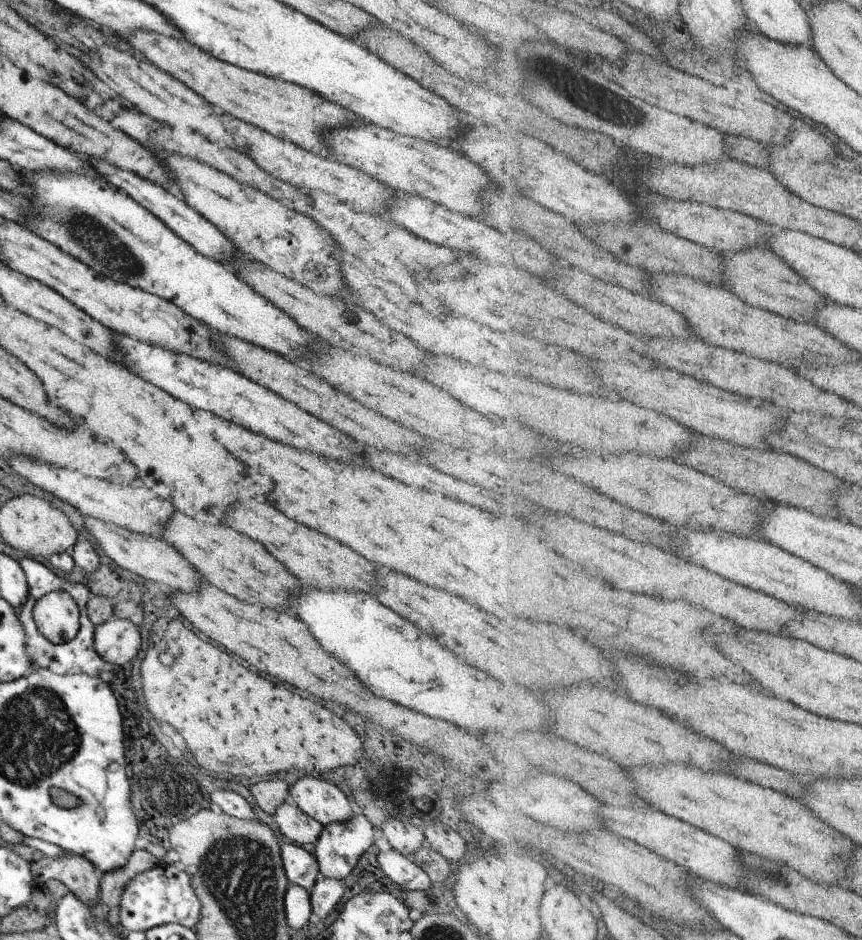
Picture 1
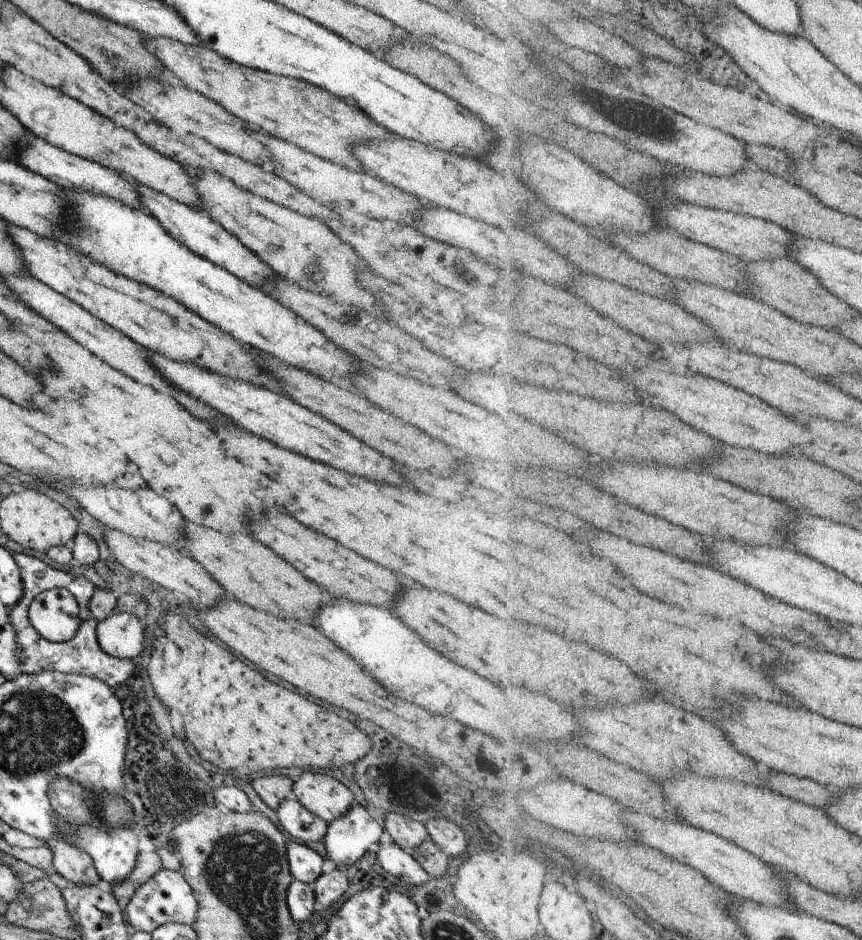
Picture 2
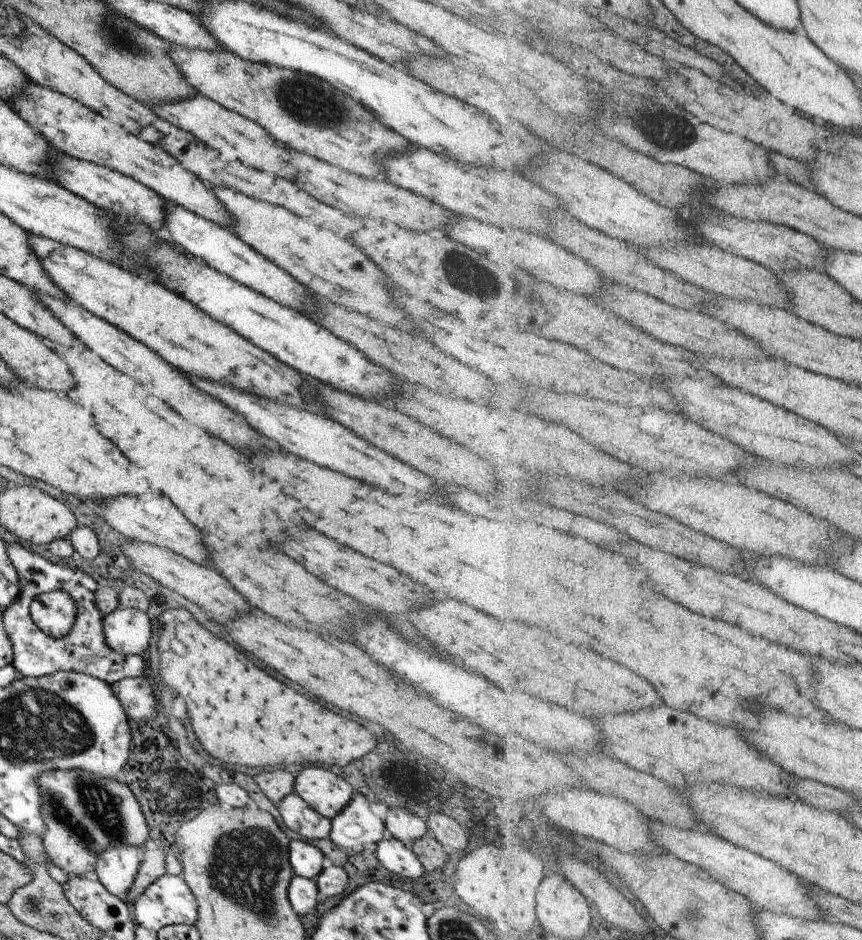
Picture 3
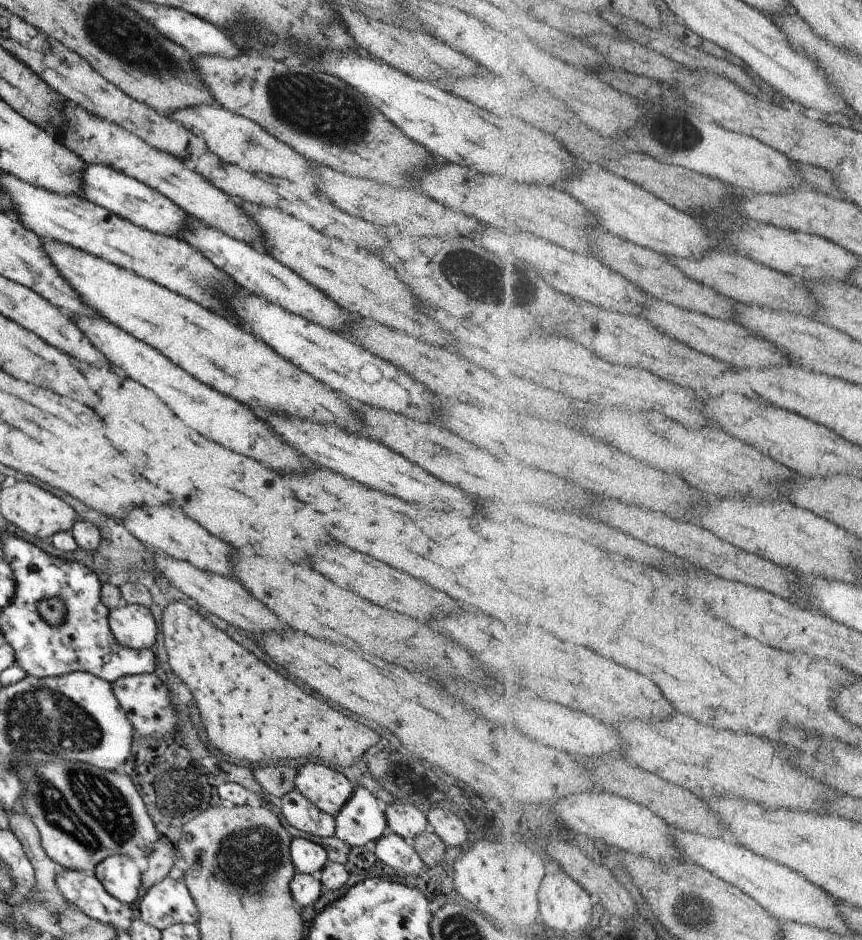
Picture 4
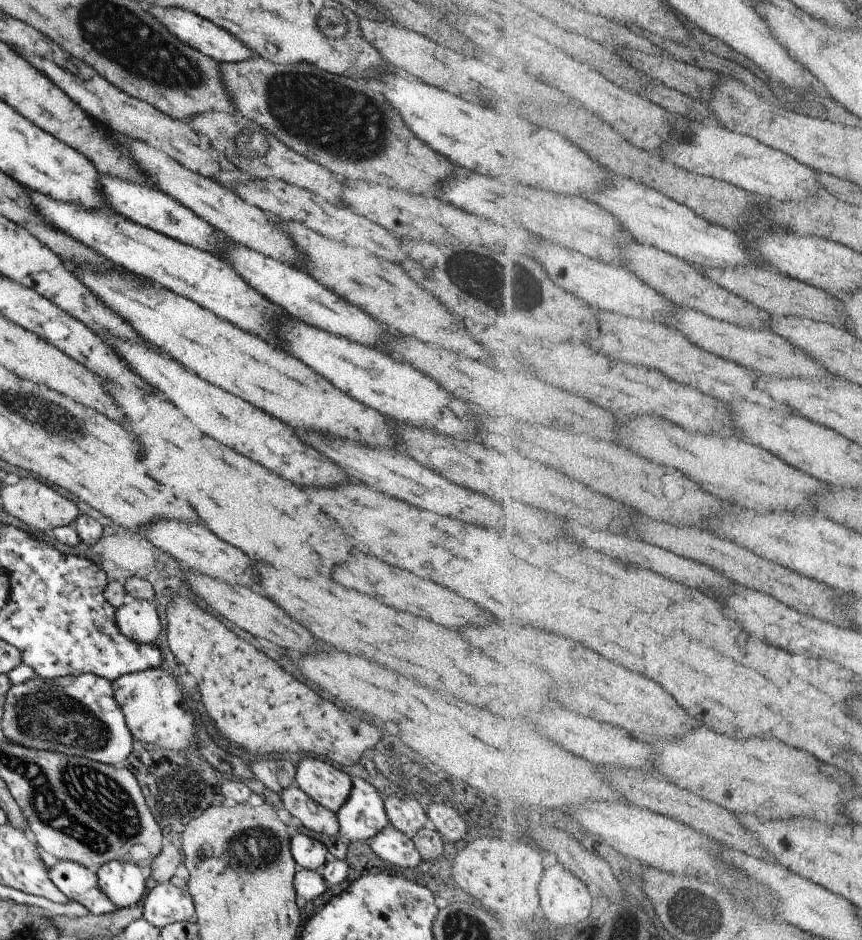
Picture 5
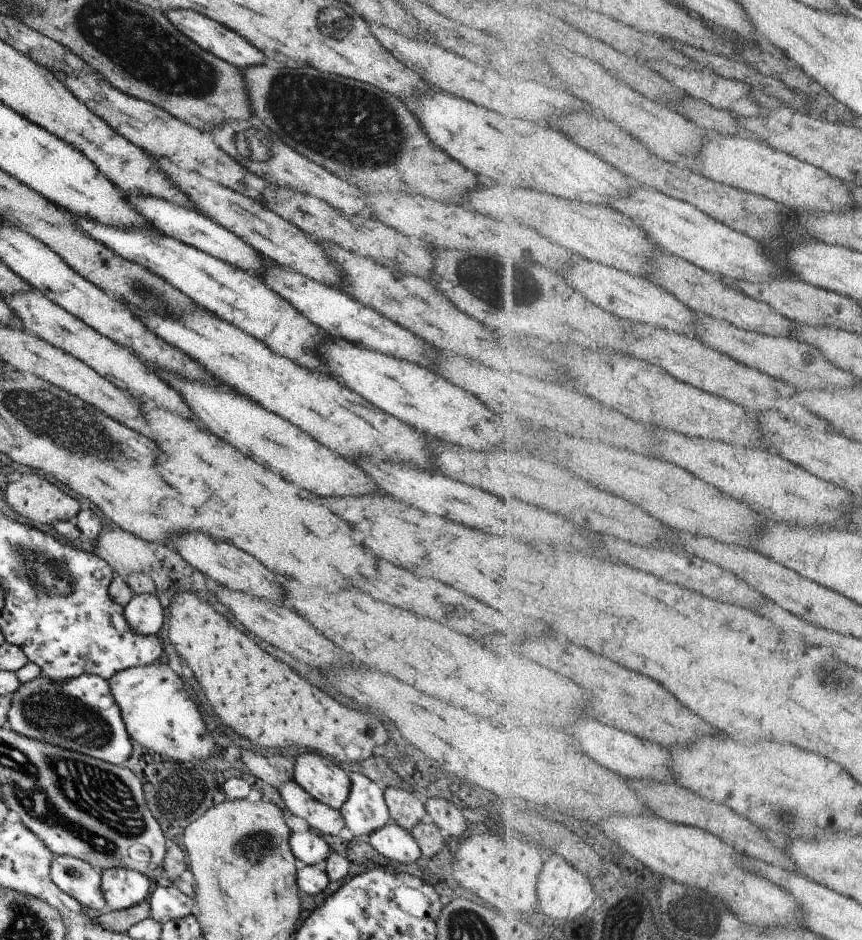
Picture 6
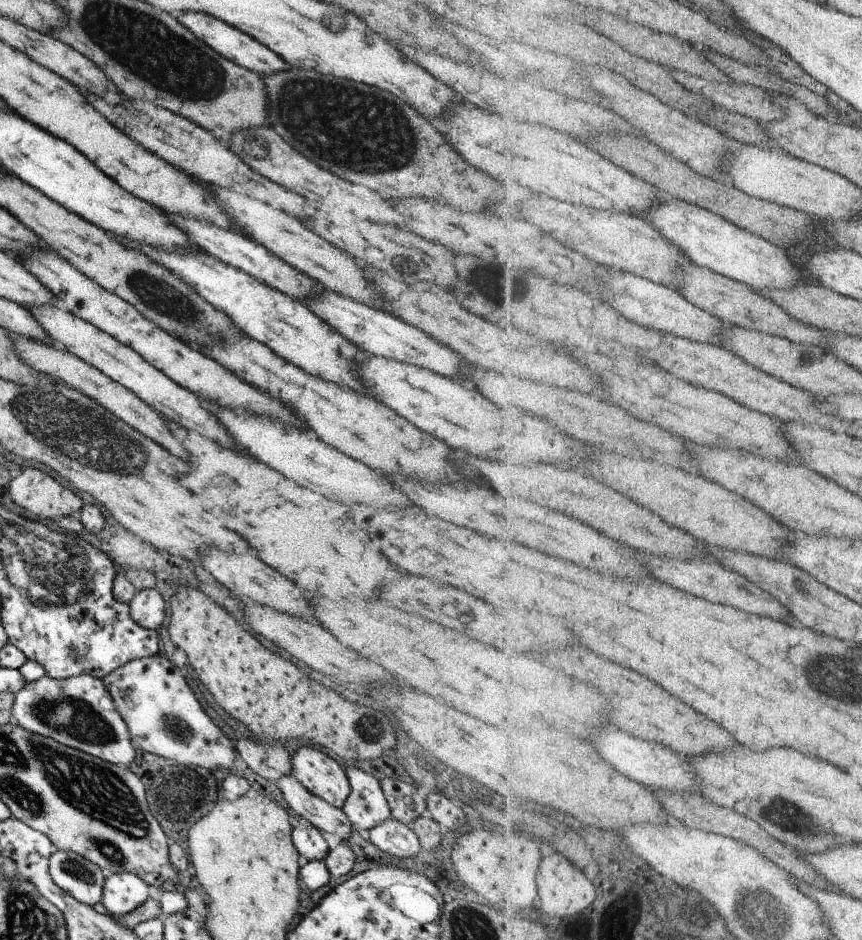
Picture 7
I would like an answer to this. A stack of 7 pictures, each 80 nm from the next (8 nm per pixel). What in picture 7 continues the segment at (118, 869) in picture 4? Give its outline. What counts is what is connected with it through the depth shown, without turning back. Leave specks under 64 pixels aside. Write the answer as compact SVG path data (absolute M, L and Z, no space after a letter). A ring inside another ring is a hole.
M105 874L100 903L111 917L130 913L147 900L147 885L134 874Z

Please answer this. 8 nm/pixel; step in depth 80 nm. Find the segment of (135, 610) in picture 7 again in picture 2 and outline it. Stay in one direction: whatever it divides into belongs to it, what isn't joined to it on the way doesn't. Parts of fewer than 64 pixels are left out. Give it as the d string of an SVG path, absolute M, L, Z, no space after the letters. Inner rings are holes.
M115 611L96 624L103 652L117 659L132 659L143 650L143 622L127 611Z

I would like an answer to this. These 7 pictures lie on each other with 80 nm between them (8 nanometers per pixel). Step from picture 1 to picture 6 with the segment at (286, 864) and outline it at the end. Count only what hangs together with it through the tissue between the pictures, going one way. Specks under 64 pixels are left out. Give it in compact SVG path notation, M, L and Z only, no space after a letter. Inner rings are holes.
M310 829L291 832L288 843L293 856L305 865L320 866L330 851L329 845L323 841L321 835L311 832Z

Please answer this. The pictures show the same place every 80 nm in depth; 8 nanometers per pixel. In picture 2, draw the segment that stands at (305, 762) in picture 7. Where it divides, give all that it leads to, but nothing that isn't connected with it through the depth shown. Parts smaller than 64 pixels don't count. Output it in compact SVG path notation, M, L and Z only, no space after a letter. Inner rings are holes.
M303 771L293 783L291 797L327 824L347 812L353 795L339 780L326 773Z

